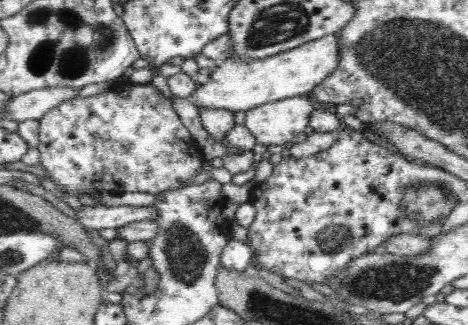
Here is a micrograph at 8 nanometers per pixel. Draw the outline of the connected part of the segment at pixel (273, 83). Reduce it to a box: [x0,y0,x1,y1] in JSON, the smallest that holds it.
[192,33,341,111]

